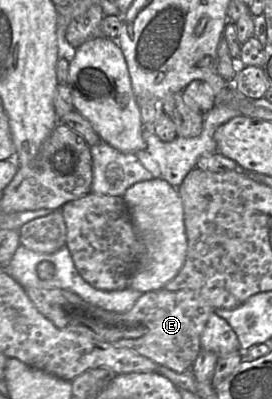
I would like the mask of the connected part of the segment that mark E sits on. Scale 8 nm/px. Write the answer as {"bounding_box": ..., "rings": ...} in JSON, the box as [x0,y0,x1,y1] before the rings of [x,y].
{"bounding_box":[25,289,214,373],"rings":[[[63,289],[25,290],[37,310],[60,329],[117,347],[125,347],[177,373],[190,371],[201,349],[200,339],[214,309],[193,290],[155,290],[143,295],[126,312],[110,312]]]}

